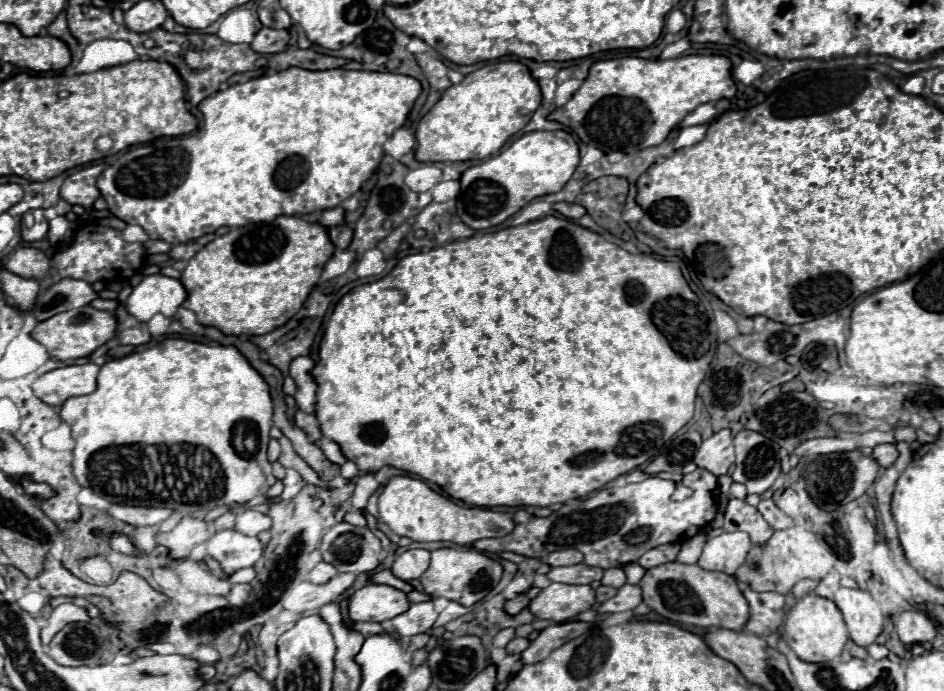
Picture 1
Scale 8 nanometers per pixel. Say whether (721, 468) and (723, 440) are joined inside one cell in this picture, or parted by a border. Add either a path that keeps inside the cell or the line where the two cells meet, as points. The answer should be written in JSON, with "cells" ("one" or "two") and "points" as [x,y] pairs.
{"cells":"one","points":[[717,457]]}

